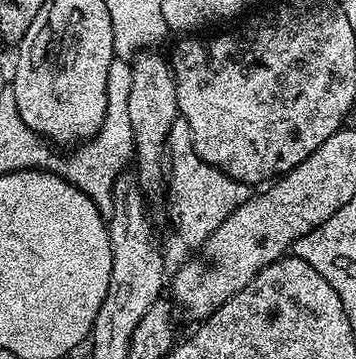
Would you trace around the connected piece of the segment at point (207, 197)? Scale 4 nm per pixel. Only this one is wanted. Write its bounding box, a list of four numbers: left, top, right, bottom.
[166,118,252,249]

